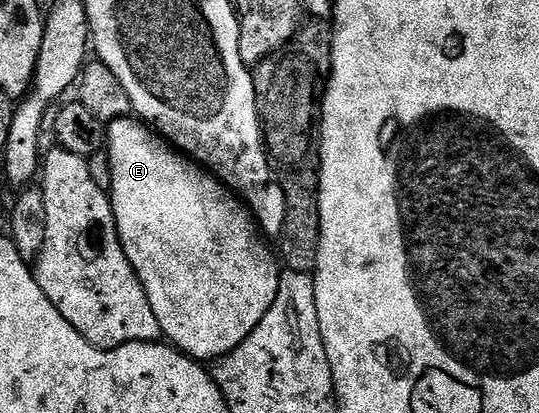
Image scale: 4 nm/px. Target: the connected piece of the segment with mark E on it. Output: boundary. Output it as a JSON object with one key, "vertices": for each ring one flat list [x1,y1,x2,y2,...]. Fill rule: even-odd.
{"vertices":[[129,116,110,122,105,152,111,164,109,196,121,247,145,287,160,334,194,361,218,362,252,333,277,299,281,265,272,246,266,245,251,210,218,177,172,147,142,120]]}

